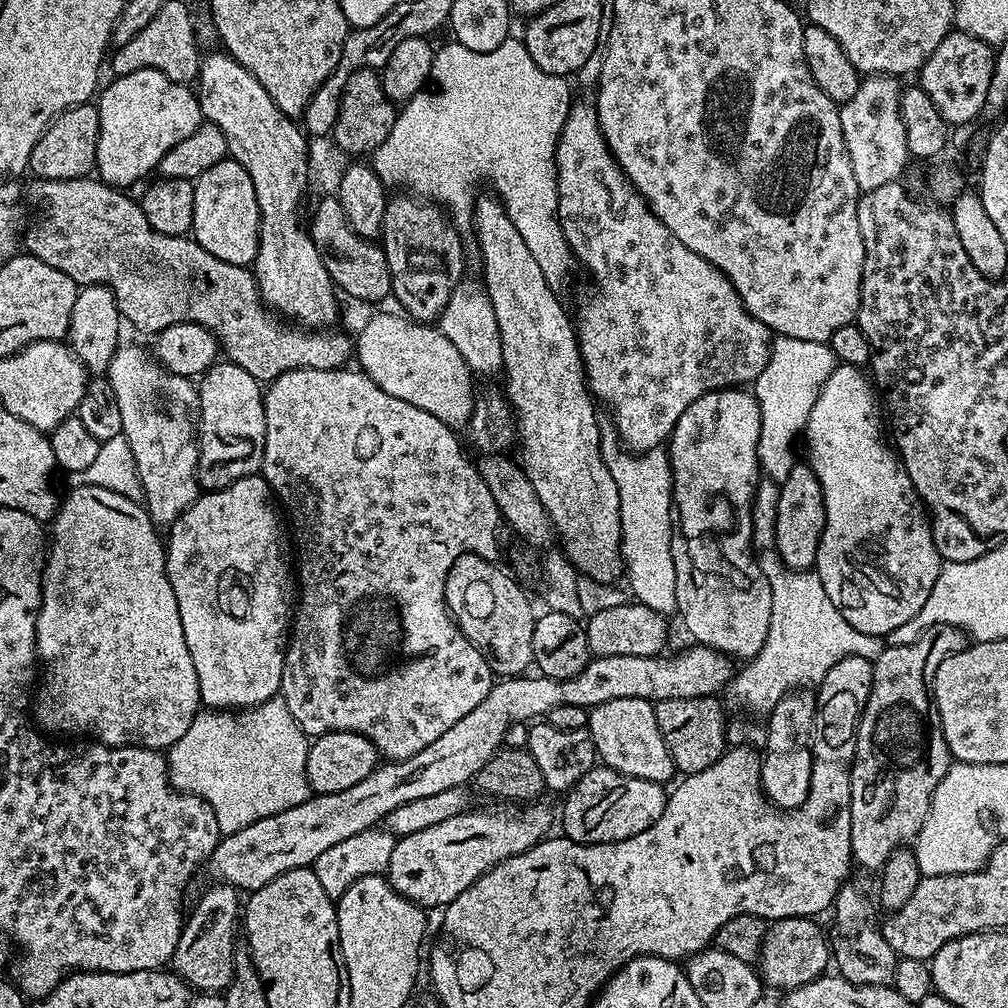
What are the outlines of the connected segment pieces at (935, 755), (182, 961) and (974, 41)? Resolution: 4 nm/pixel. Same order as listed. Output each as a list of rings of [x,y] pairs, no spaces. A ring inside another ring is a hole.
[[[936,624],[932,628],[927,628],[914,642],[909,644],[896,642],[893,644],[893,648],[888,648],[880,657],[875,657],[872,666],[872,687],[868,689],[868,701],[860,713],[860,725],[856,727],[856,756],[852,760],[852,785],[850,786],[850,846],[852,847],[852,858],[859,867],[861,864],[864,868],[874,868],[874,870],[882,869],[884,863],[890,858],[890,854],[894,854],[902,847],[911,845],[916,837],[920,835],[922,826],[928,817],[934,790],[938,786],[938,782],[942,782],[942,778],[946,778],[948,767],[954,762],[950,750],[946,746],[946,738],[942,734],[938,706],[936,705],[936,699],[932,696],[932,683],[938,666],[942,666],[945,658],[955,652],[961,652],[966,646],[966,633],[961,628]]]
[[[223,882],[213,883],[213,888],[208,888],[200,896],[196,905],[191,905],[184,921],[184,929],[180,932],[178,946],[174,950],[170,961],[171,971],[183,978],[188,983],[189,989],[199,990],[204,994],[220,994],[232,981],[234,974],[234,954],[238,947],[238,921],[242,916],[242,900],[239,900],[237,889]]]
[[[953,30],[946,38],[942,38],[942,42],[938,42],[934,54],[930,54],[930,58],[926,58],[926,62],[920,67],[918,86],[926,90],[926,94],[930,94],[930,102],[934,102],[945,124],[972,124],[975,116],[984,112],[995,65],[996,52],[993,45],[965,32]]]

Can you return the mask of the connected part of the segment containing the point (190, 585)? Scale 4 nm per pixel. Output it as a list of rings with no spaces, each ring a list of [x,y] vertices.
[[[263,475],[247,476],[225,488],[205,491],[197,496],[196,501],[173,522],[166,532],[164,561],[170,586],[174,586],[174,598],[178,598],[178,610],[182,614],[182,634],[198,674],[200,703],[208,710],[243,710],[253,708],[262,702],[273,699],[280,691],[282,670],[284,669],[284,649],[288,646],[290,625],[294,619],[294,605],[298,600],[298,580],[294,575],[294,564],[290,559],[290,548],[284,545],[286,532],[280,529],[280,516],[274,503],[272,487],[264,481]]]

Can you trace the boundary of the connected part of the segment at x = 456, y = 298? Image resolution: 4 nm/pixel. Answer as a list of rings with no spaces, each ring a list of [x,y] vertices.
[[[462,282],[450,294],[450,302],[446,302],[446,310],[442,310],[438,327],[442,334],[454,342],[458,354],[466,358],[473,373],[492,376],[501,371],[504,366],[502,358],[502,338],[498,334],[498,322],[494,318],[494,306],[487,292],[479,283]]]

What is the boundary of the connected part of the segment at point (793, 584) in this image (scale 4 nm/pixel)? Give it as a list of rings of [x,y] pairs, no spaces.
[[[767,478],[761,479],[756,485],[756,497],[752,500],[752,546],[754,555],[760,561],[762,574],[770,582],[770,630],[762,650],[751,660],[743,665],[744,669],[737,671],[728,683],[727,695],[732,695],[732,700],[740,708],[748,712],[761,712],[767,714],[774,710],[774,706],[788,692],[808,690],[818,686],[826,678],[826,674],[842,658],[865,655],[866,637],[862,630],[854,630],[846,618],[842,618],[842,610],[830,602],[830,594],[822,586],[819,576],[812,570],[797,570],[788,568],[780,555],[776,552],[776,515],[778,514],[778,498],[780,485]]]

